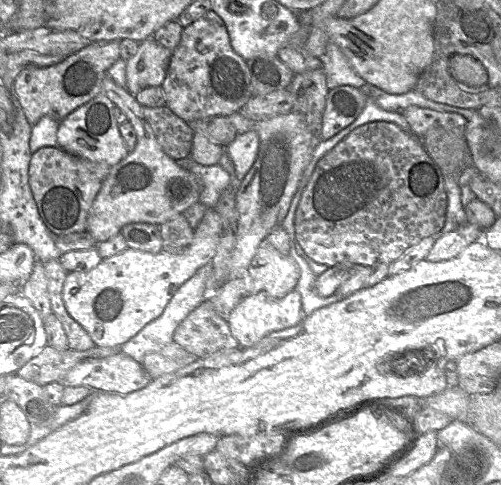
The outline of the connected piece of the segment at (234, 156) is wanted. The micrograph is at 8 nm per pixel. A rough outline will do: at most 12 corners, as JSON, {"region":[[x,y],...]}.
{"region":[[240,133],[225,147],[241,181],[256,160],[259,135]]}

